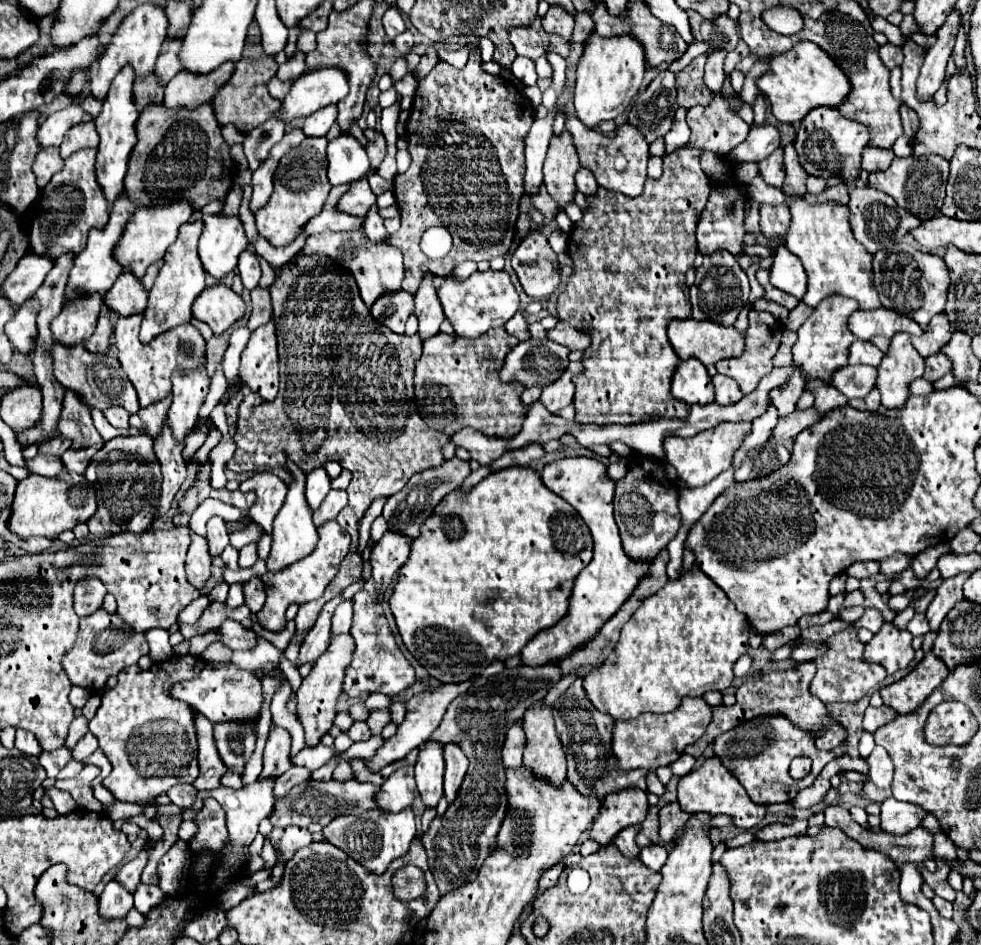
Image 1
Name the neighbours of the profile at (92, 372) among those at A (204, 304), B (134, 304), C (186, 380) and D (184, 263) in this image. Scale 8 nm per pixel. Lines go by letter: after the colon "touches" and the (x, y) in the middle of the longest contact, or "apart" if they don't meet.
A: apart
B: apart
C: apart
D: apart

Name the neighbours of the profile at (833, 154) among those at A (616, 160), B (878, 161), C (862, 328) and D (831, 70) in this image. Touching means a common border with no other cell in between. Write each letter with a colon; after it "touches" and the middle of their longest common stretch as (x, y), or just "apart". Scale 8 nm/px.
A: apart
B: touches (861, 157)
C: apart
D: touches (817, 107)

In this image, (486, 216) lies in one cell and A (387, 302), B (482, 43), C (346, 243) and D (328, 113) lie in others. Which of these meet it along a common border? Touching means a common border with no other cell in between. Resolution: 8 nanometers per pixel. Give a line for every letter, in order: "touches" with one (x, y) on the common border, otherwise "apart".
A: touches (407, 291)
B: touches (479, 51)
C: touches (402, 257)
D: apart

